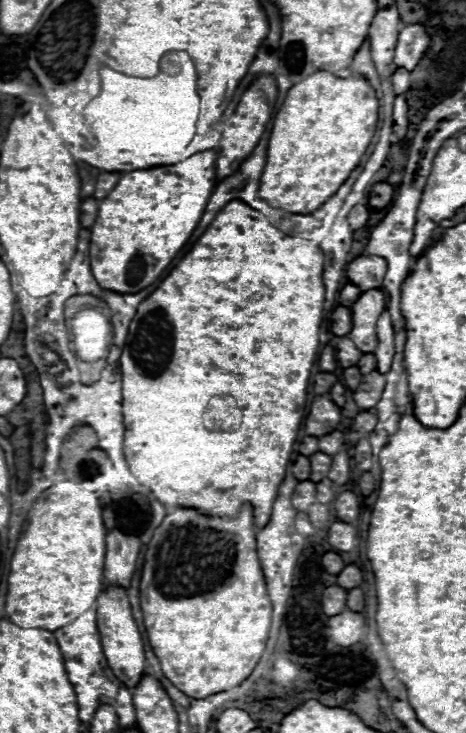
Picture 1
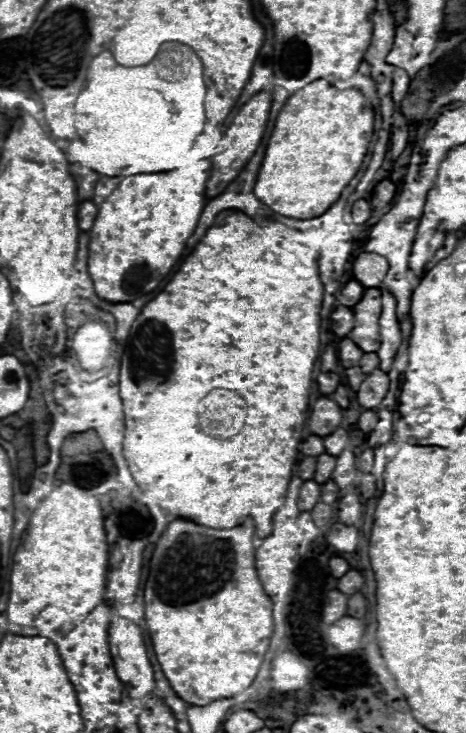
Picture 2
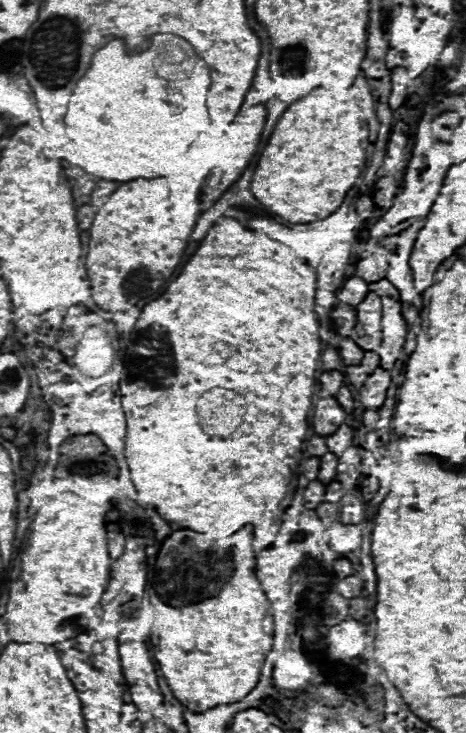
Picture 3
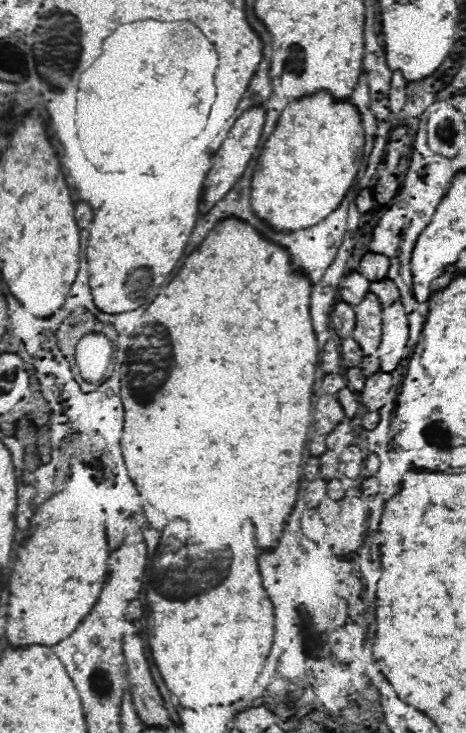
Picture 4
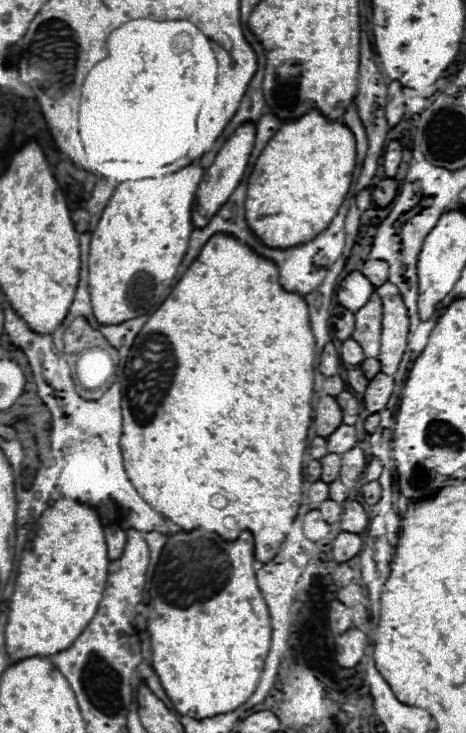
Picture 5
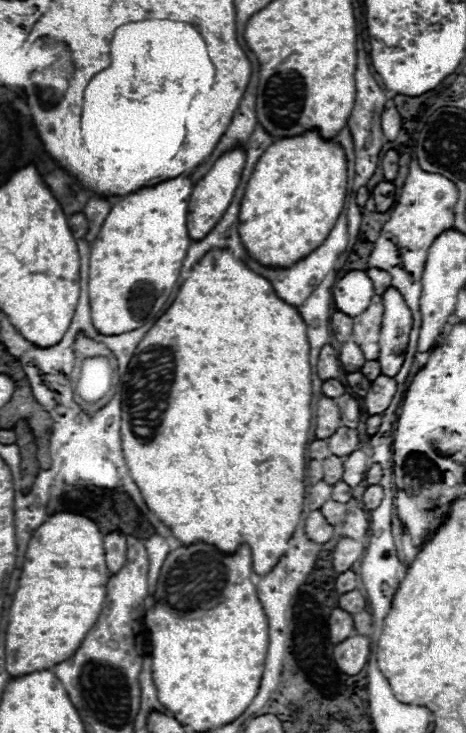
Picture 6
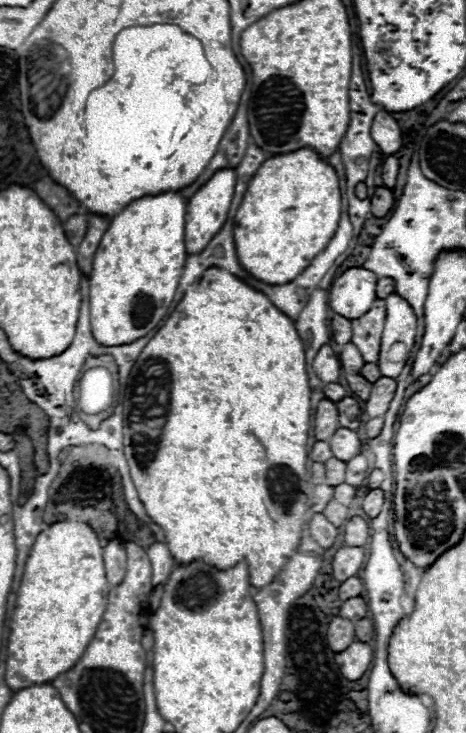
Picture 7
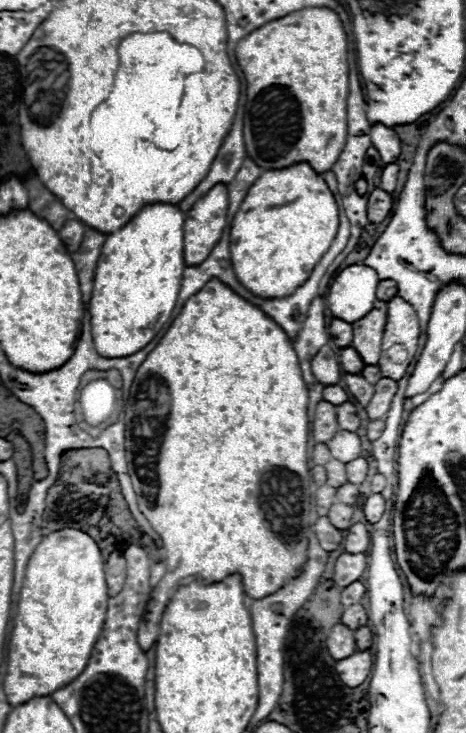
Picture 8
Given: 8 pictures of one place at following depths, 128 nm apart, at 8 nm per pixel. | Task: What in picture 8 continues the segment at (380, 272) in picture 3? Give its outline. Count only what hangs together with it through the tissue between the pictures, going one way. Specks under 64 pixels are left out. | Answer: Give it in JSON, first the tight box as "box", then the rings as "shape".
{"box":[376,280,398,302],"shape":[[[382,280],[380,286],[378,286],[378,292],[376,292],[376,298],[378,300],[384,300],[388,302],[390,298],[394,298],[398,294],[398,288],[396,288],[396,282],[392,280]]]}

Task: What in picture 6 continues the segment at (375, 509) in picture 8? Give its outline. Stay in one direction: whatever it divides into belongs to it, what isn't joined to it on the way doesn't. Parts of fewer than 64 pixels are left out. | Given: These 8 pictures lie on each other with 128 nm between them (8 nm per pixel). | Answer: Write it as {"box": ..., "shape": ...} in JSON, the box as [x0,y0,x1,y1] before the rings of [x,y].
{"box":[364,484,384,510],"shape":[[[378,484],[368,486],[368,488],[366,488],[366,492],[364,492],[364,506],[366,506],[368,510],[378,508],[378,506],[380,506],[380,502],[382,502],[382,496],[384,496],[384,492],[382,492],[382,488],[380,488]]]}

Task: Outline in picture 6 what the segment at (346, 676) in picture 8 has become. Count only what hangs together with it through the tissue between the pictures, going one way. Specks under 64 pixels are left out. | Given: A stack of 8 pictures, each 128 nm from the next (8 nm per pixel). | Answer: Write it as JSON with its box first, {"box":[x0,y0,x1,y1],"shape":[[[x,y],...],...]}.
{"box":[334,634,370,674],"shape":[[[354,634],[340,642],[340,646],[334,646],[334,662],[336,666],[348,674],[358,674],[370,656],[370,638],[362,634]]]}

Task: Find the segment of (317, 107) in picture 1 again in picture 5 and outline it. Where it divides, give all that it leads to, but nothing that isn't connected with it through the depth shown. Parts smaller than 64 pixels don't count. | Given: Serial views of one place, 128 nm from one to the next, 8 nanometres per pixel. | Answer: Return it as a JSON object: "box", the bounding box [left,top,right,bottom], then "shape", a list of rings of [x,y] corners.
{"box":[246,110,356,248],"shape":[[[310,110],[300,120],[284,122],[276,136],[270,138],[262,150],[254,170],[248,178],[246,194],[246,222],[260,242],[272,248],[292,248],[308,242],[320,234],[328,222],[338,214],[348,188],[352,184],[352,172],[356,166],[356,140],[352,130],[342,120],[326,120],[320,110]]]}

